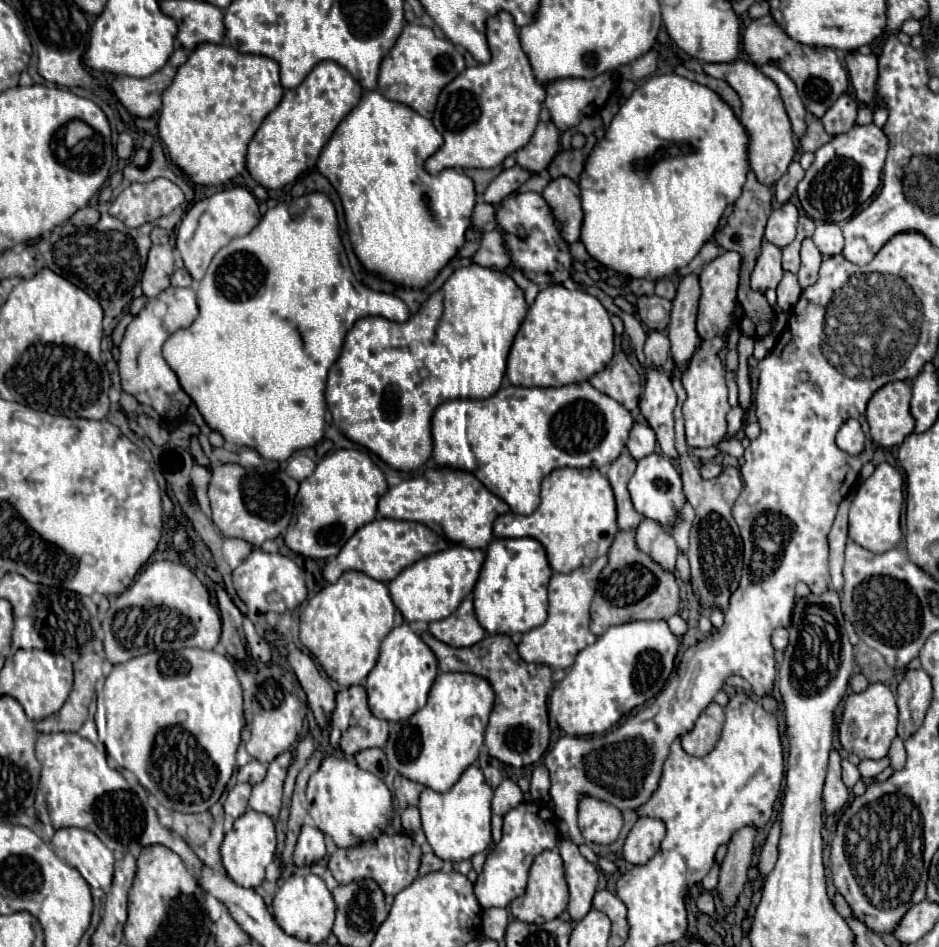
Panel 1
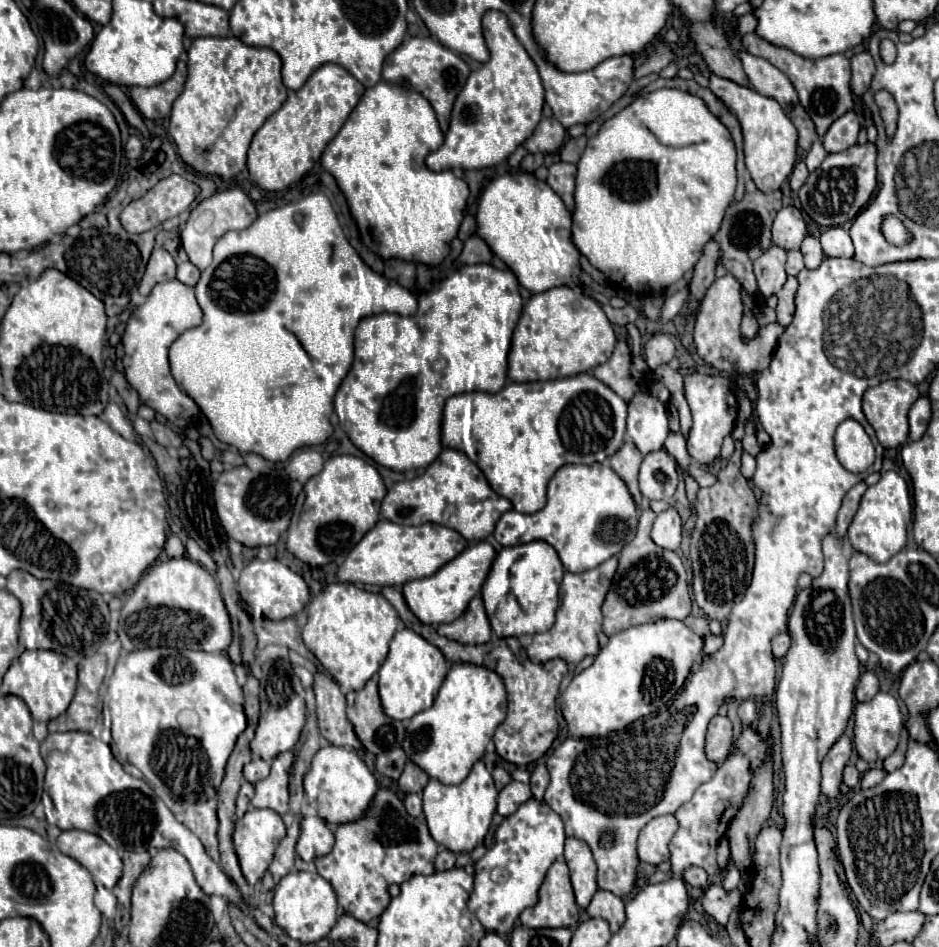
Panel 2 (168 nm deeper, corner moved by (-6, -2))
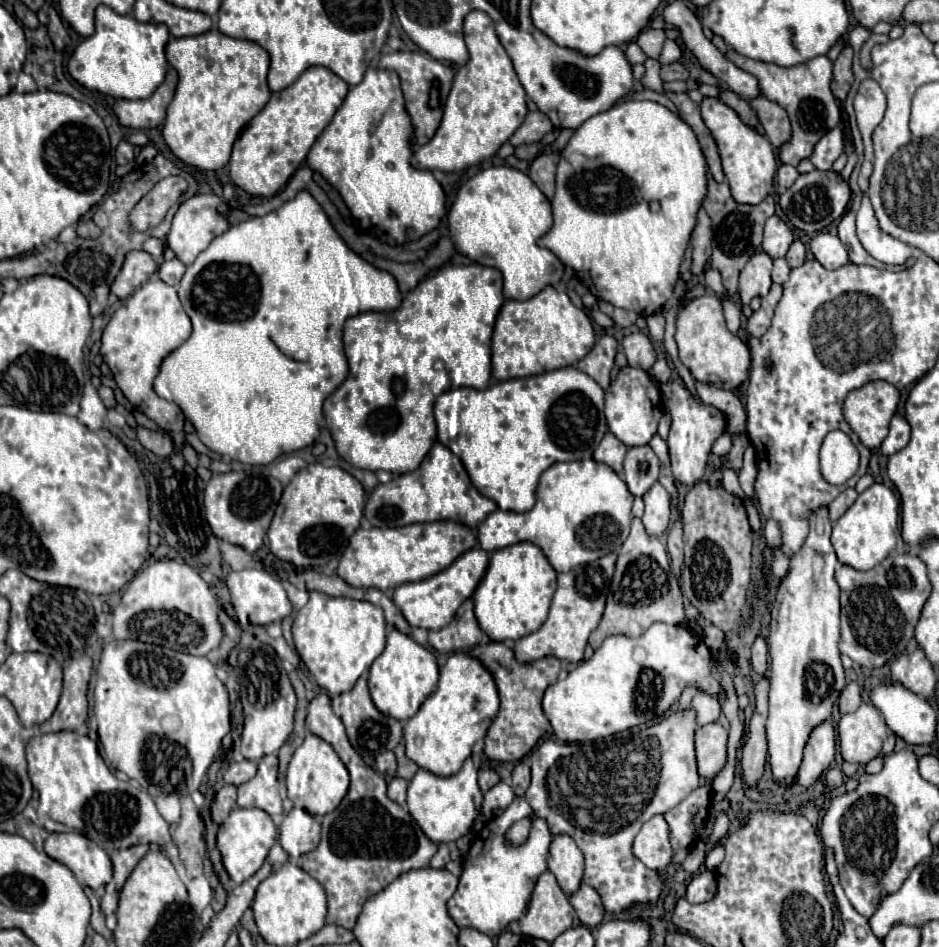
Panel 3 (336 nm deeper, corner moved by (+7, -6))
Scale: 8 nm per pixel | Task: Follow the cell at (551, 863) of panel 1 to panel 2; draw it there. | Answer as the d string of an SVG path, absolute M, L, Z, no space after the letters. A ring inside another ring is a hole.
M555 861L547 871L547 877L539 889L539 903L521 913L521 923L531 929L539 927L567 927L573 929L579 923L579 907L575 903L573 887L569 881L569 867L563 861Z

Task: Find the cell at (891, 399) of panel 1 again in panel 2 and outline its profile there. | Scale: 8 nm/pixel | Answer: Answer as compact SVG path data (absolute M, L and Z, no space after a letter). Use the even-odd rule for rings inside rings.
M883 381L877 387L871 387L863 395L863 413L871 427L877 433L877 439L883 447L899 447L907 441L909 433L909 423L907 423L907 413L909 407L919 399L919 391L915 385L907 381Z

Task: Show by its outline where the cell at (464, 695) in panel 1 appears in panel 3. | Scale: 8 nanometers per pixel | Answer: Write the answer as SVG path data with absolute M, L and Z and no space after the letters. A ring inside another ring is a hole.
M454 653L440 669L436 691L422 703L418 713L404 725L406 757L418 767L438 775L456 775L470 757L472 745L482 739L498 713L498 691L492 675L482 663L466 653Z

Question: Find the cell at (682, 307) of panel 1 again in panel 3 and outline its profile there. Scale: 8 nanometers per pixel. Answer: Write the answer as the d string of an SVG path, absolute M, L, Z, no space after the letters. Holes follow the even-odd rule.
M704 209L698 213L698 225L692 233L692 275L698 277L704 273L706 261L710 259L710 241L712 241L712 229L710 229L710 217Z

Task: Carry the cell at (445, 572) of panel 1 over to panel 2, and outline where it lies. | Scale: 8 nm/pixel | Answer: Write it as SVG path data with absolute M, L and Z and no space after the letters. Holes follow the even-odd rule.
M481 541L469 545L461 555L457 555L453 561L443 565L435 575L425 579L413 579L403 585L403 597L409 605L409 609L415 613L415 617L427 625L441 625L451 623L463 611L467 609L467 603L481 591L483 581L491 569L491 563L495 559L493 545Z

